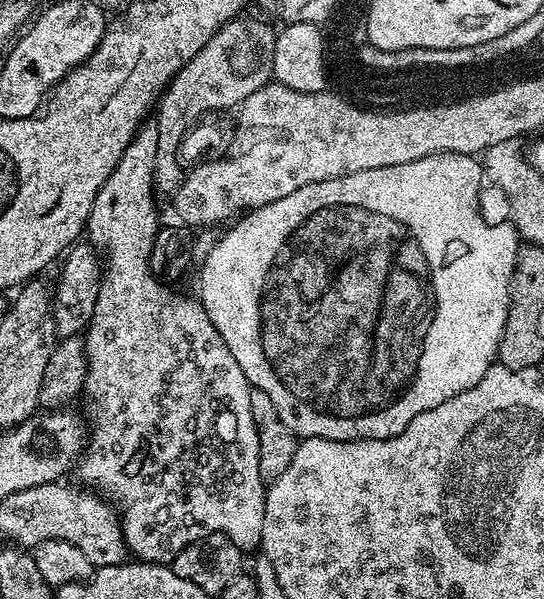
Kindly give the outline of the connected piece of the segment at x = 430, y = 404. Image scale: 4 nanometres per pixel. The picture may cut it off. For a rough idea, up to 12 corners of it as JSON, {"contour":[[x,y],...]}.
{"contour":[[430,154],[244,213],[198,301],[300,439],[477,385],[521,249]]}

